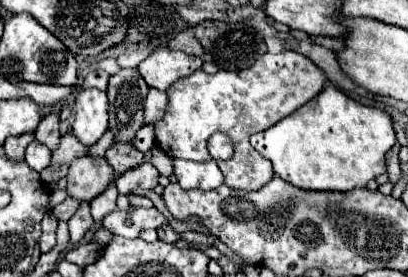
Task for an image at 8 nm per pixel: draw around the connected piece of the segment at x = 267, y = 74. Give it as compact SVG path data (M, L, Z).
M283 50L279 54L267 52L245 70L219 70L217 74L197 70L189 78L175 82L173 90L167 90L167 112L159 122L155 122L157 144L171 158L207 162L211 160L207 150L209 136L223 132L231 138L235 148L229 160L217 160L225 184L237 190L259 190L273 178L273 166L249 144L249 136L265 130L267 126L279 122L287 114L313 100L315 94L325 88L325 84L327 74L307 56L293 50Z

